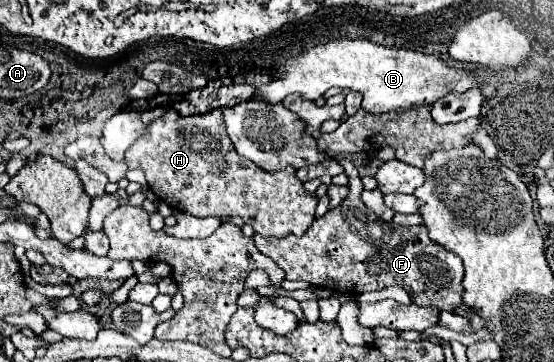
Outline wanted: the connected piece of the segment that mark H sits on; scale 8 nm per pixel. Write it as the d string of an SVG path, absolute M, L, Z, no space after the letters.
M169 109L163 117L155 119L149 125L149 137L143 137L125 153L125 163L129 169L143 169L149 189L157 195L157 199L165 201L173 209L191 213L195 217L233 217L239 215L245 223L249 223L255 233L263 237L285 237L289 233L303 235L315 219L317 195L305 193L303 183L297 179L295 167L285 167L277 173L267 173L259 169L253 161L237 155L233 143L225 131L223 111L213 109L213 113L183 117L177 111Z

